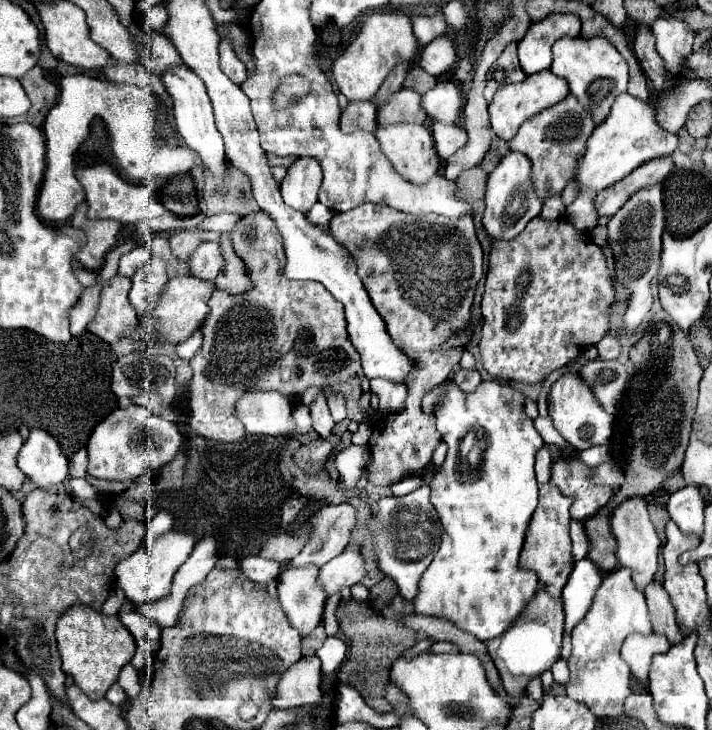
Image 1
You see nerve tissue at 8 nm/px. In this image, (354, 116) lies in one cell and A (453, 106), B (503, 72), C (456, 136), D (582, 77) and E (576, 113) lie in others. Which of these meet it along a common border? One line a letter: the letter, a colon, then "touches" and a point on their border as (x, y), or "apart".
A: apart
B: apart
C: apart
D: apart
E: apart

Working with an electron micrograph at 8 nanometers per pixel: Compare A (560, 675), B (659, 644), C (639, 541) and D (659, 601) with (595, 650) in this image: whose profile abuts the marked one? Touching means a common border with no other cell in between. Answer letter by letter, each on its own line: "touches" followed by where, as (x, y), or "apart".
A: touches (569, 672)
B: touches (621, 647)
C: touches (631, 578)
D: touches (648, 612)

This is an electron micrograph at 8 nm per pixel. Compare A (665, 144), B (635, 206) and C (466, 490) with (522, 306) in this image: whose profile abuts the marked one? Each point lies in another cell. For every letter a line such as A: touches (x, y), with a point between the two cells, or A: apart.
A: touches (573, 227)
B: touches (613, 279)
C: touches (498, 380)

